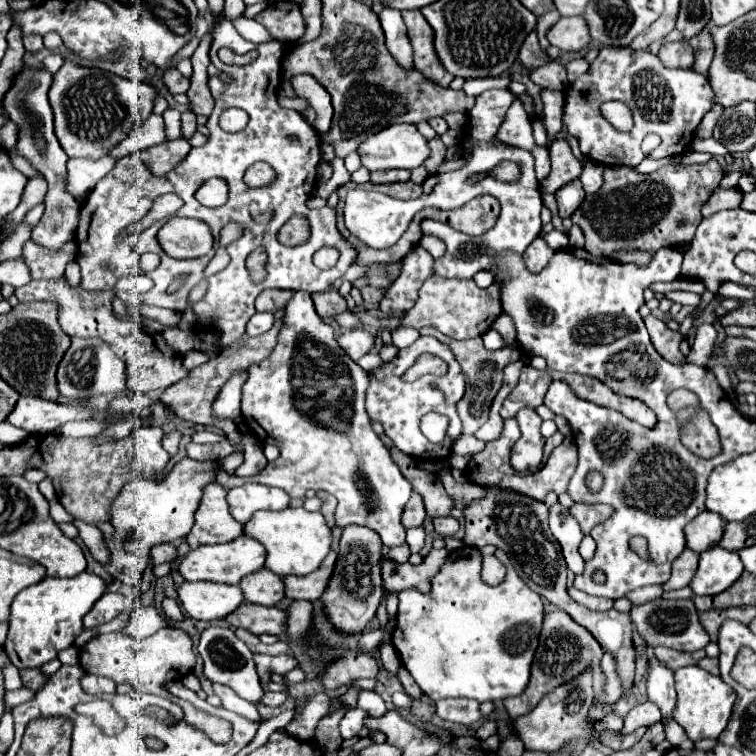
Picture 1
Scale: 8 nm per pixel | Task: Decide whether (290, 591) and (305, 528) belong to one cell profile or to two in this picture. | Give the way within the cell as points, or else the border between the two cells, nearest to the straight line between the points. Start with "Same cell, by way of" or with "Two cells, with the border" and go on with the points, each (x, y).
Two cells, with the border (283, 578), (287, 576), (309, 575), (312, 571), (319, 569), (322, 561), (331, 550)

